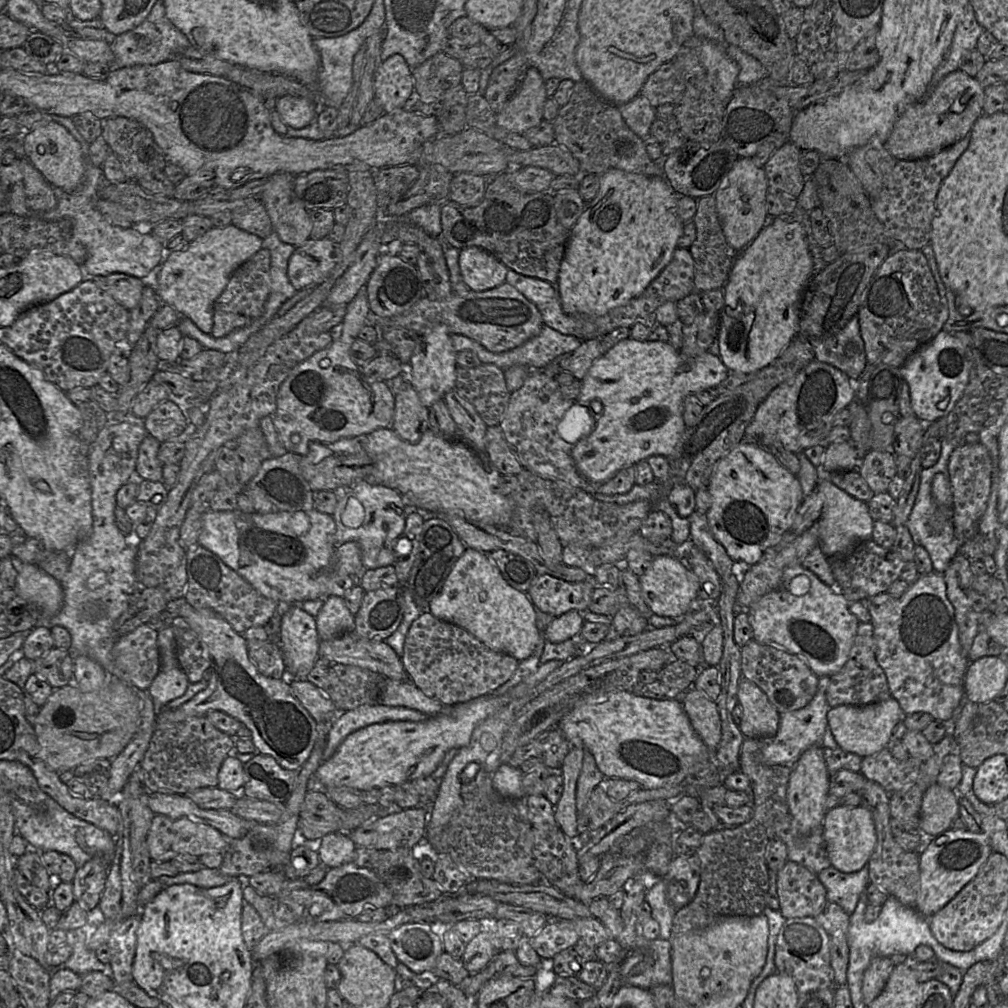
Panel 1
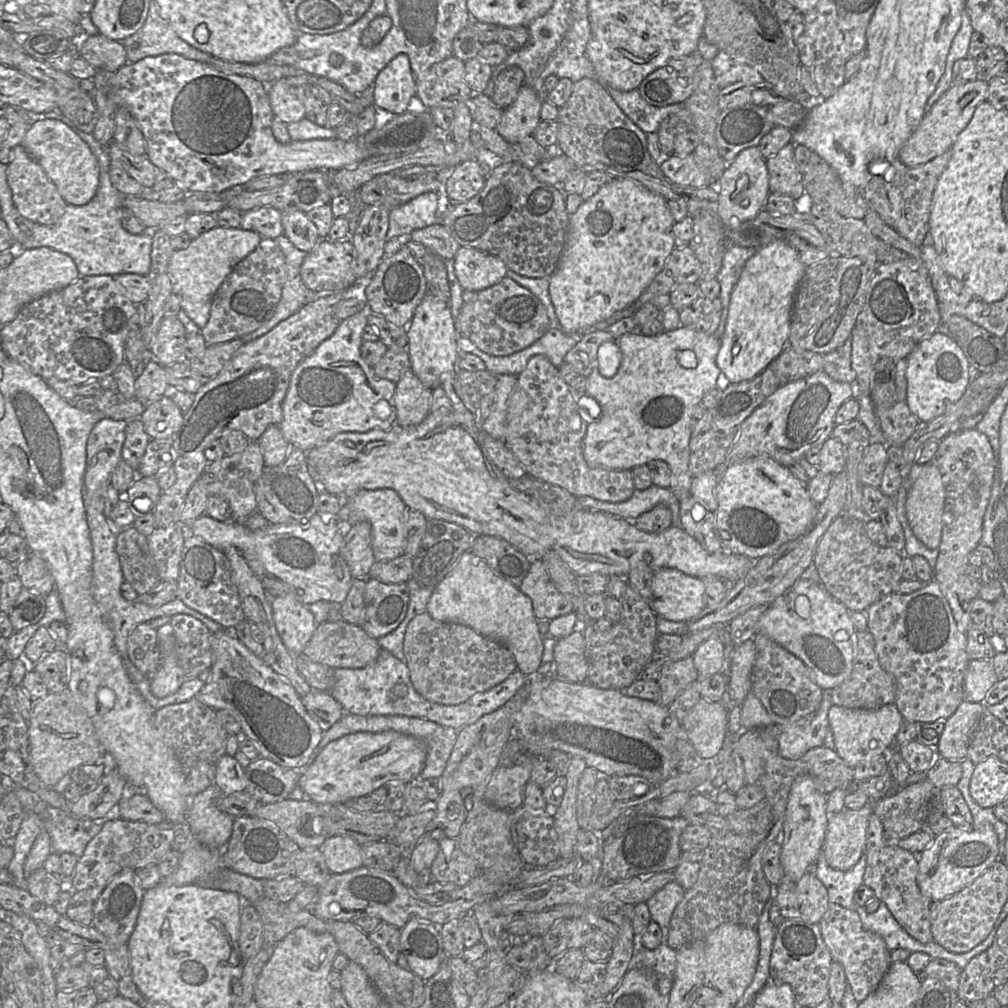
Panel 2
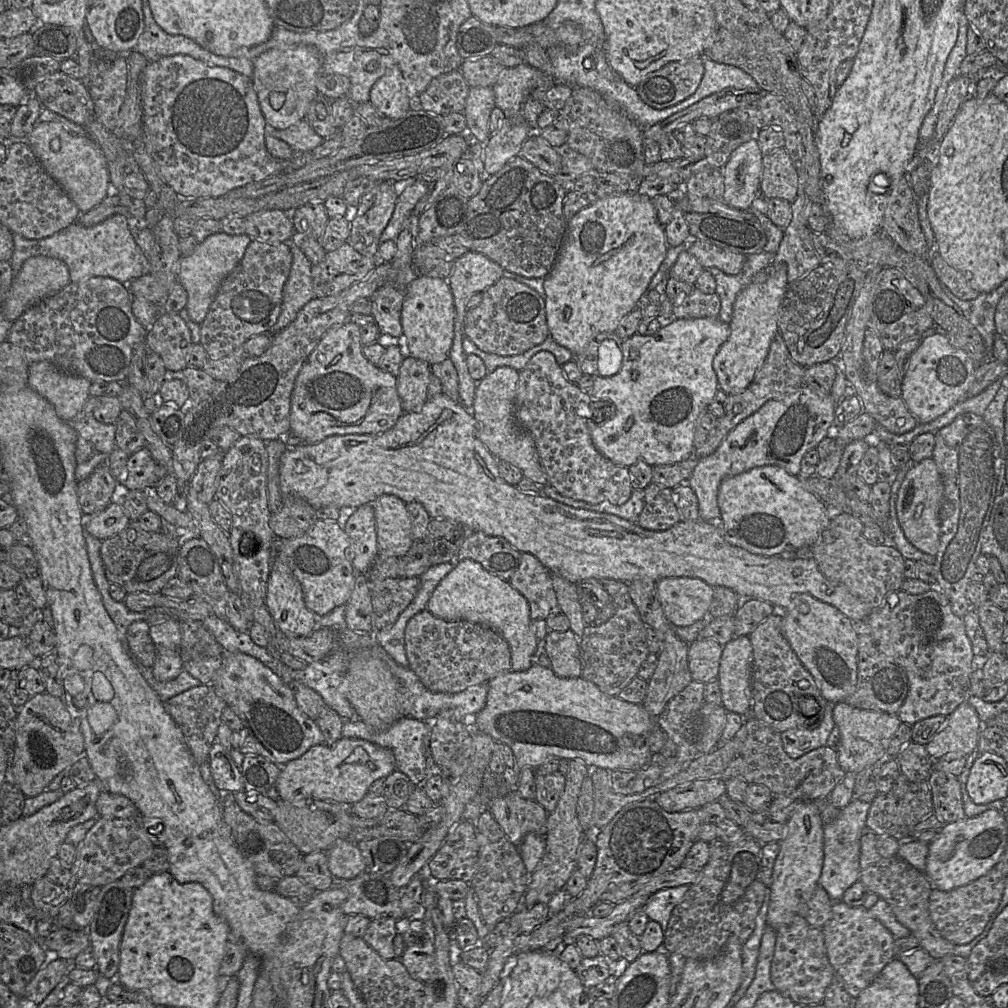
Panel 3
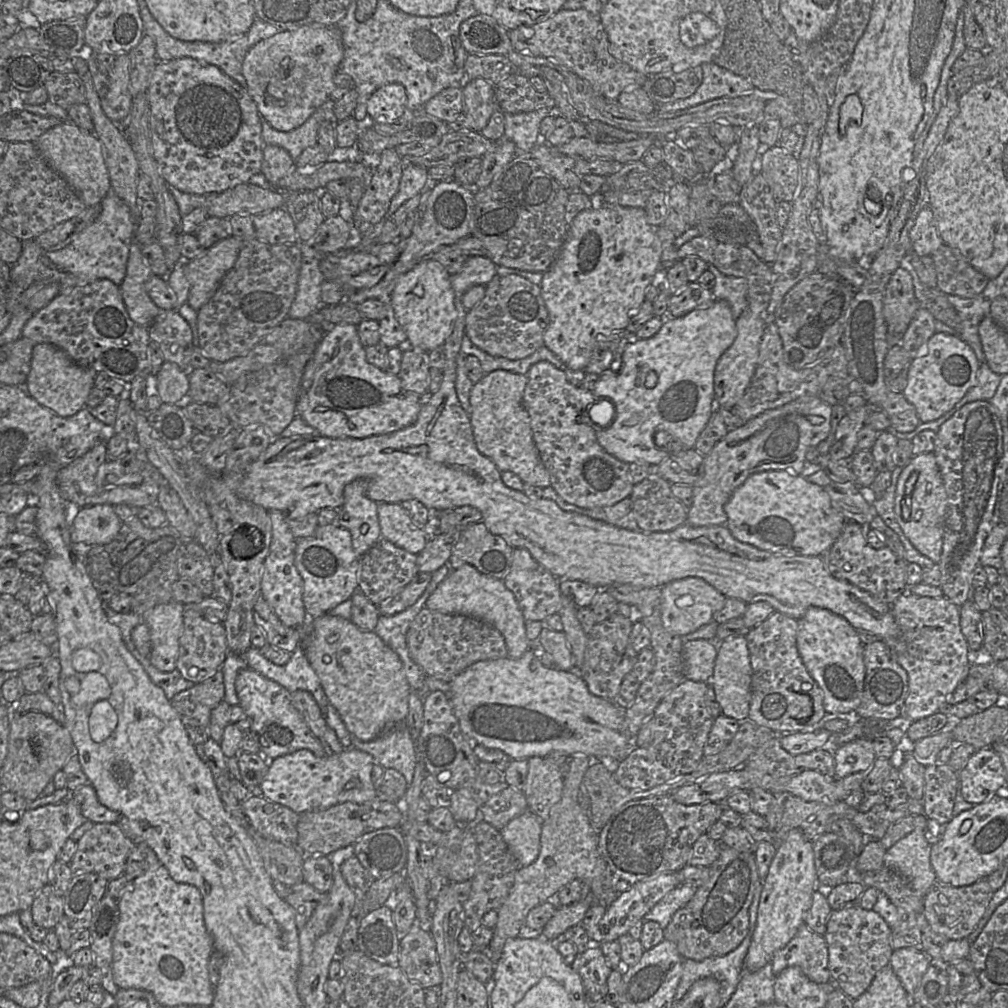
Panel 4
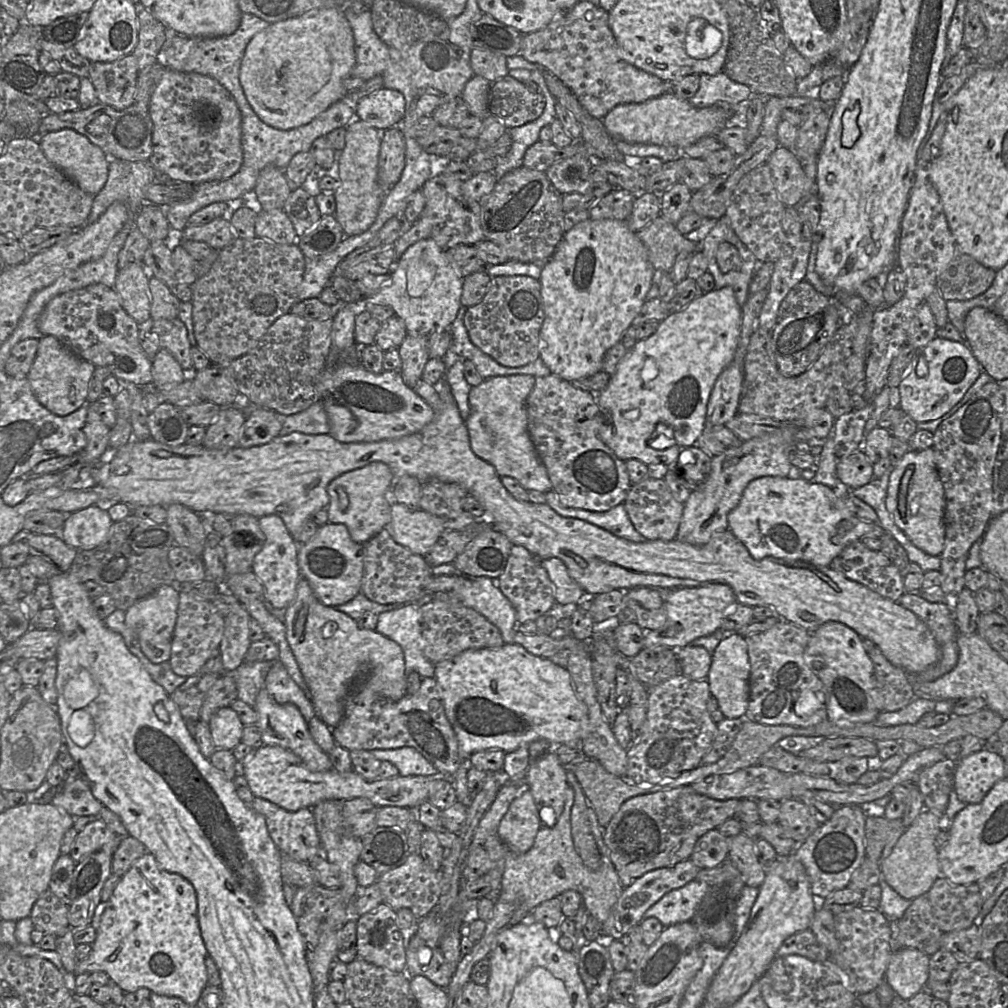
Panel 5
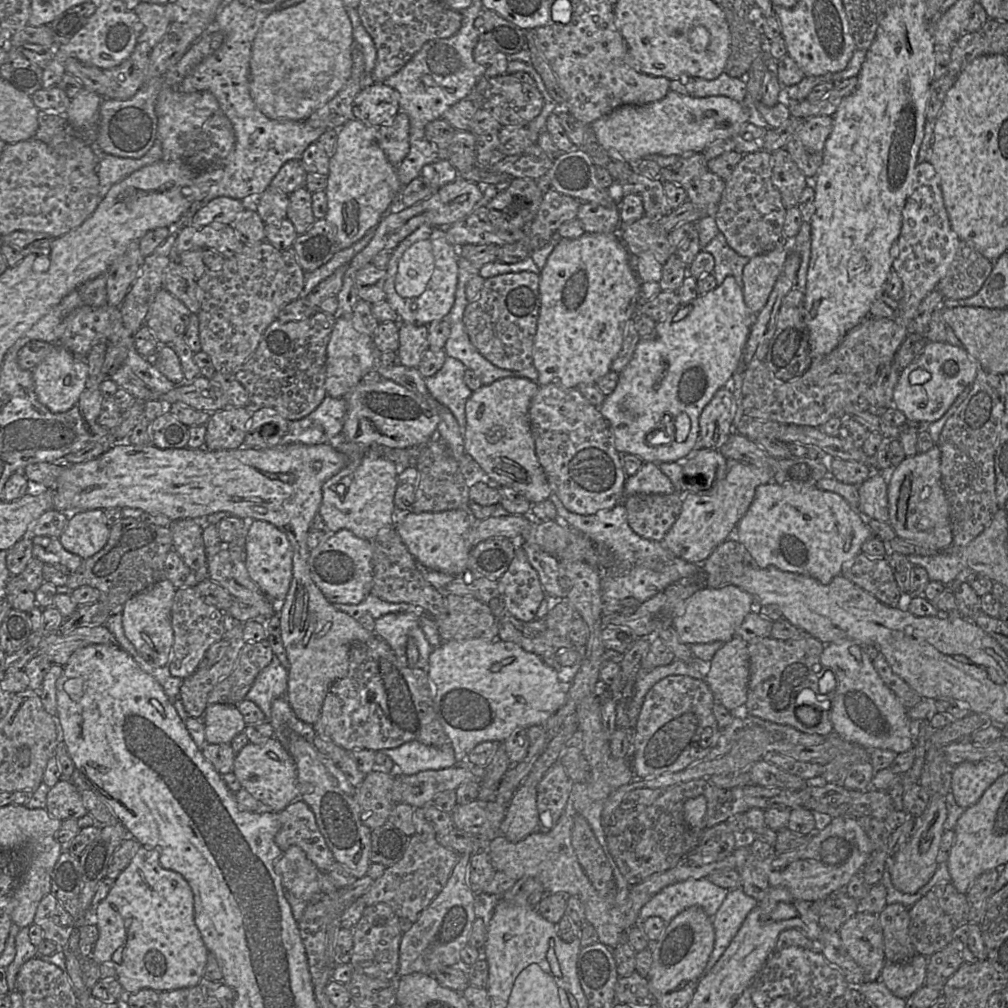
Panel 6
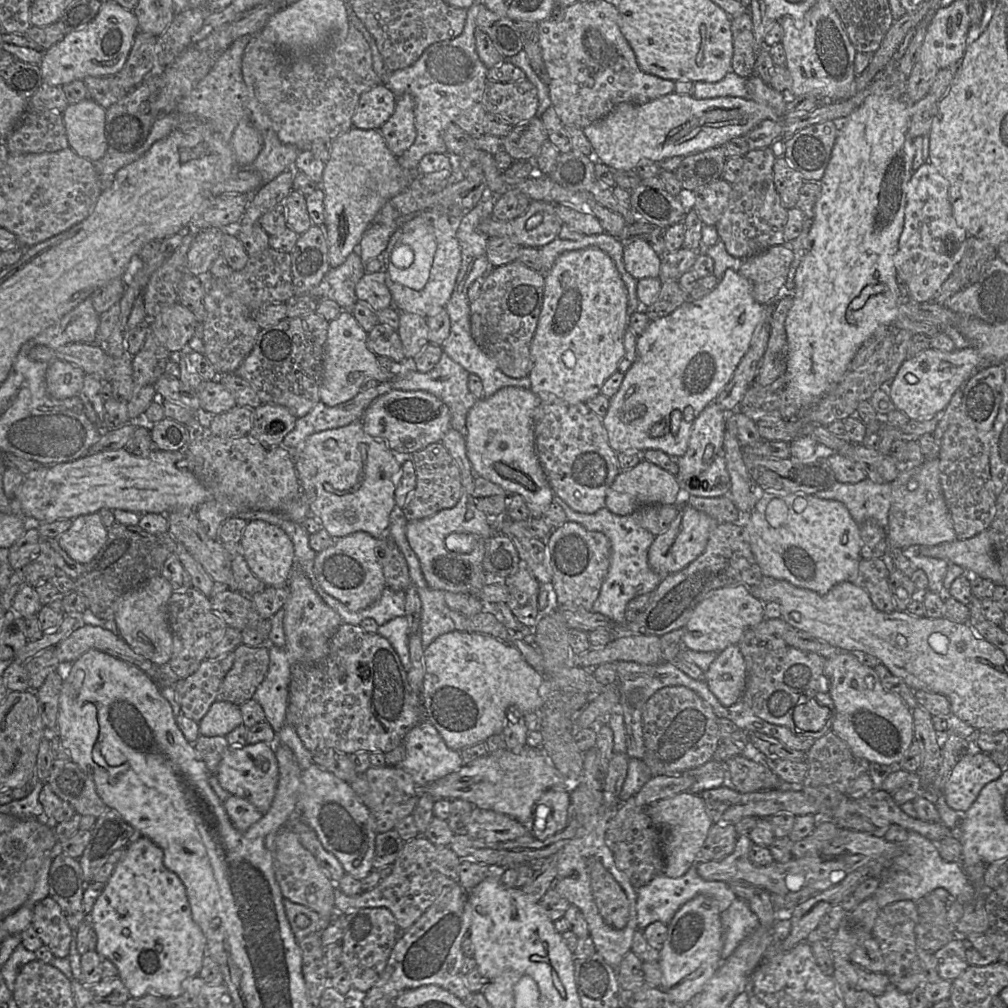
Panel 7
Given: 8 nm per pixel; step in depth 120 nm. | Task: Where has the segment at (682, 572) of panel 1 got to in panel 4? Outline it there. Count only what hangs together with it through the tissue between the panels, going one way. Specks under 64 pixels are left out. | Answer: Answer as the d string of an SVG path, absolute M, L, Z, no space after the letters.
M697 577L672 581L661 588L660 616L665 629L677 636L690 634L713 620L715 612L723 608L726 596Z

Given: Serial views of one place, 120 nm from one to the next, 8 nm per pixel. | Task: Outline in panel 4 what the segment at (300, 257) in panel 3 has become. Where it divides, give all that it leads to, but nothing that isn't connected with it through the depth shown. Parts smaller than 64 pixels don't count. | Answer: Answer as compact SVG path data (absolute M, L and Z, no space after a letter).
M297 242L301 250L301 268L297 291L289 309L291 319L308 319L322 306L321 285L324 276L319 264L325 254L316 250L309 242Z

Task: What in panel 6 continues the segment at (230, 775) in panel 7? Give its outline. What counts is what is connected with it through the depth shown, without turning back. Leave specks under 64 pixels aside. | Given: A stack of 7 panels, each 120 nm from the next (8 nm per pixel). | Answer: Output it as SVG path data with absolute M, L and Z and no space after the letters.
M276 739L261 744L248 743L235 756L233 771L242 789L246 790L266 812L278 813L299 799L297 767L289 752Z

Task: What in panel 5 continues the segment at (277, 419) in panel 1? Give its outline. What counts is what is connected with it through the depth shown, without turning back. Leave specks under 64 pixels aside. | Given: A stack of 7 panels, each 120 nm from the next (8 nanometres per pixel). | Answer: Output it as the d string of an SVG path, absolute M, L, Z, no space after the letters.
M344 305L333 319L332 344L324 369L316 378L316 392L328 416L330 435L342 443L377 442L415 434L429 424L436 415L415 391L408 387L399 371L379 374L367 371L360 363L360 346L355 341L356 305Z

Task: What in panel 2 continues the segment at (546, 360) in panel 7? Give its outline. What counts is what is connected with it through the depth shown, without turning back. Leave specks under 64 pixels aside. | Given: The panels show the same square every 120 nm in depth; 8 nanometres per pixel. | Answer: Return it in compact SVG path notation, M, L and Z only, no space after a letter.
M613 178L610 183L601 187L595 195L585 201L576 213L570 216L565 247L554 272L550 276L549 294L560 323L560 329L569 335L591 333L589 329L593 325L606 320L615 312L623 310L634 303L663 269L667 258L675 248L673 235L673 225L675 223L676 221L667 205L666 198L658 193L652 192L640 182L630 178Z

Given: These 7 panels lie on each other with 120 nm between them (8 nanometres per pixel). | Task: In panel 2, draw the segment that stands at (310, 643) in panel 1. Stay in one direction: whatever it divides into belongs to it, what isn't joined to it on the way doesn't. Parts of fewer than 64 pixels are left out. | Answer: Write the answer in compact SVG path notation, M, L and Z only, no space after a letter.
M292 593L273 597L270 603L284 645L292 655L302 655L317 626L314 615Z

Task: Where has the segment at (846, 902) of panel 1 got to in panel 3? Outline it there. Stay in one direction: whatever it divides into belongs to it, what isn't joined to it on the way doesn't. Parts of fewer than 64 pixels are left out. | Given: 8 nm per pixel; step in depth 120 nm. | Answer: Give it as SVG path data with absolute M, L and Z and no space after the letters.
M853 799L839 815L824 825L824 860L818 879L833 902L841 901L844 892L860 877L860 839L866 827L866 819L871 803Z

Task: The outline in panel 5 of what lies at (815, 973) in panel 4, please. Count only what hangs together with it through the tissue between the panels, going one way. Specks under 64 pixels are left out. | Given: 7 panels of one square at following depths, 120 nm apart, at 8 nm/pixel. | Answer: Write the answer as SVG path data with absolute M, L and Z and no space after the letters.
M811 929L793 934L783 941L776 956L787 955L801 955L817 962L823 962L829 958L828 951L819 943Z

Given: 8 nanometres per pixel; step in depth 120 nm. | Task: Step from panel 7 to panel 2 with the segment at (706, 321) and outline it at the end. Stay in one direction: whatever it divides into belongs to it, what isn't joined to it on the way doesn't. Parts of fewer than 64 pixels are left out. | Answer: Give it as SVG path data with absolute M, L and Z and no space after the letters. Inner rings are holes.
M682 325L674 330L663 331L662 333L653 336L645 336L641 334L640 331L636 330L634 332L626 333L613 340L616 341L622 353L622 360L617 373L612 378L605 378L600 374L598 368L593 368L591 374L587 377L585 394L595 398L595 400L599 403L601 408L601 415L599 418L595 418L596 422L588 423L587 430L583 439L584 458L590 467L613 470L632 470L636 466L648 464L652 460L663 460L669 465L671 469L671 485L669 489L673 492L677 499L681 501L682 499L685 499L691 495L691 480L693 478L693 474L689 467L689 442L692 434L691 418L695 406L701 403L703 396L718 385L718 377L721 373L721 370L716 364L716 357L721 346L721 340L715 337L713 334L708 335L693 328L685 327ZM685 350L694 352L698 361L698 364L695 368L684 368L678 363L678 353Z

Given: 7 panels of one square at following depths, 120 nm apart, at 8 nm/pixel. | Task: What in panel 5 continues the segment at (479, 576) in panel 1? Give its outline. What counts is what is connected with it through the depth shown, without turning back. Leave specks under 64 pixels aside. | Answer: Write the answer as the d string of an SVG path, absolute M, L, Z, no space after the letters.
M458 573L456 585L448 596L482 614L500 630L505 644L513 644L518 626L516 611L495 580Z

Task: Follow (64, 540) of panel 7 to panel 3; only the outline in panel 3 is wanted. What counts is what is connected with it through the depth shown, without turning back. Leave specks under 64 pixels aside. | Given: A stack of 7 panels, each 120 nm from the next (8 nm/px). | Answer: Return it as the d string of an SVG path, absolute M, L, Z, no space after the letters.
M117 498L102 511L89 516L82 515L83 529L101 540L120 533L130 521Z

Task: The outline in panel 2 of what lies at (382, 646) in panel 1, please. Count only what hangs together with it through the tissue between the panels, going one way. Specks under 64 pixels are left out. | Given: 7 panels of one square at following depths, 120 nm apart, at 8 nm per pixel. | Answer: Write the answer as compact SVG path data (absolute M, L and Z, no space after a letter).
M339 620L318 624L302 655L315 663L333 669L357 669L364 668L375 662L381 649L382 647L379 645L377 639L370 637L361 626L352 625L344 620Z

